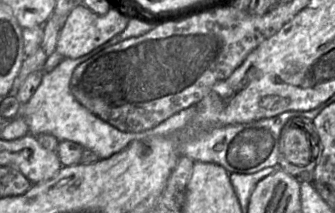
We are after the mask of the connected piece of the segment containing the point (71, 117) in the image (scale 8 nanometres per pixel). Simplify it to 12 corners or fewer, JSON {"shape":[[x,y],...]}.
{"shape":[[117,34],[44,73],[17,116],[30,134],[70,140],[111,157],[146,131],[116,129],[70,90],[77,66],[123,40]]}

